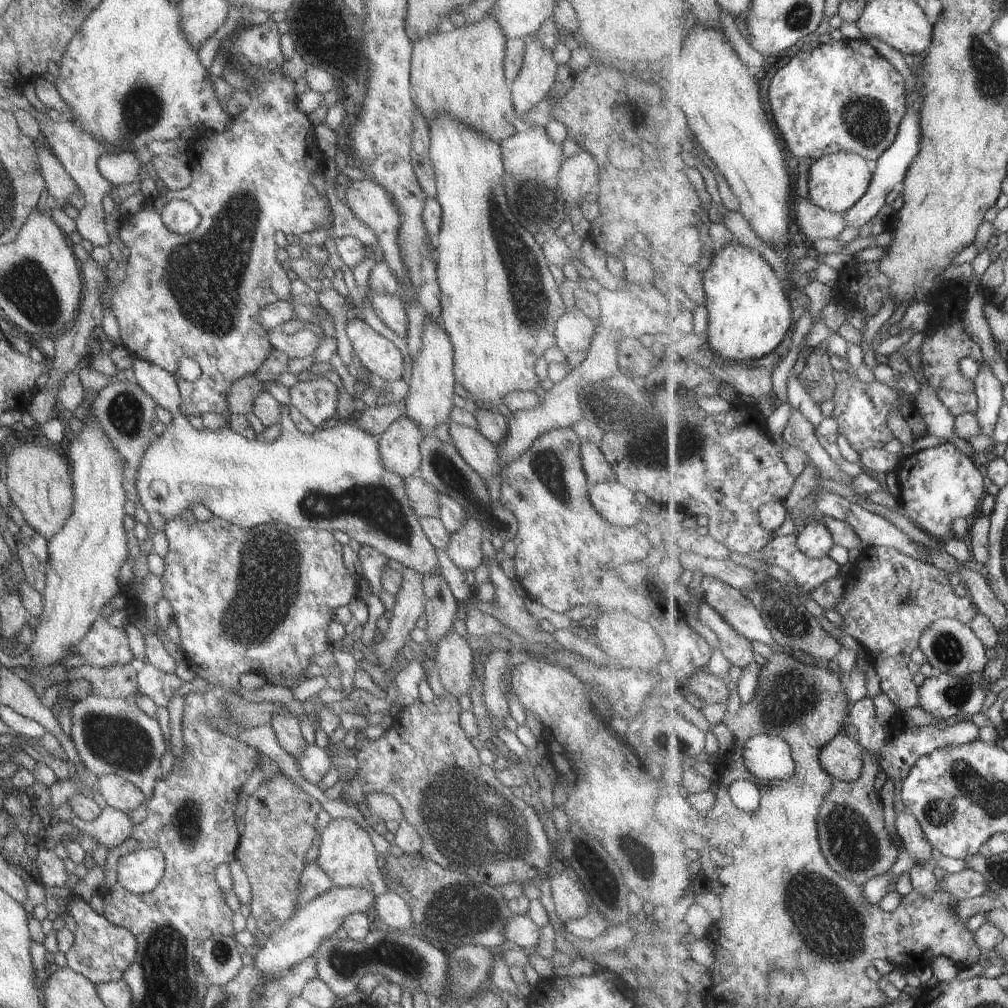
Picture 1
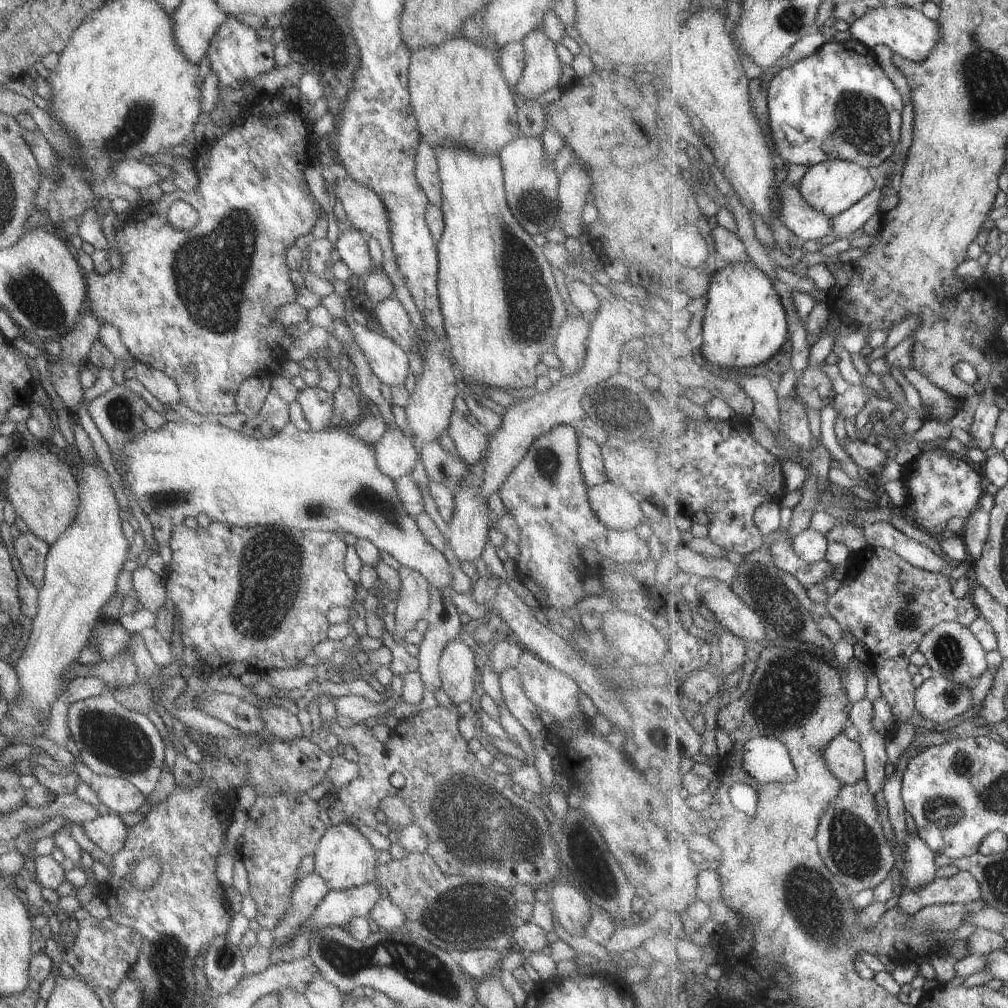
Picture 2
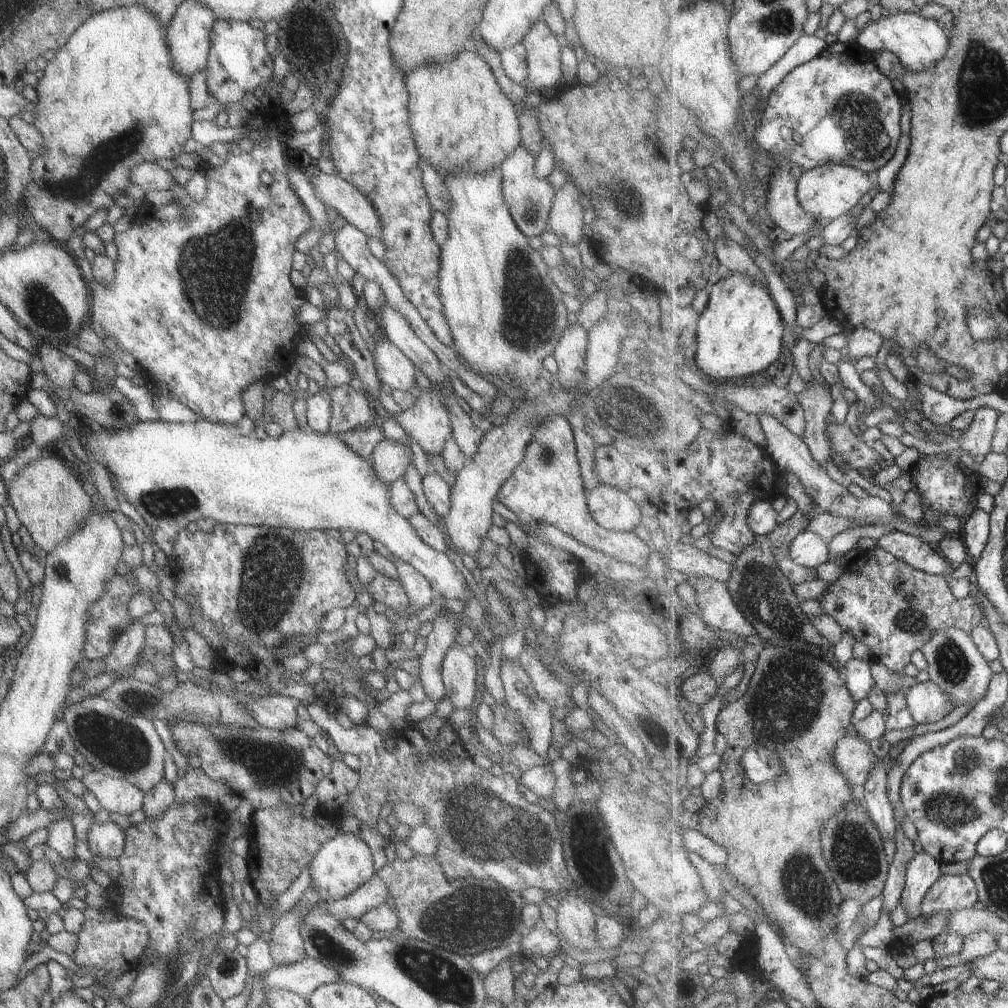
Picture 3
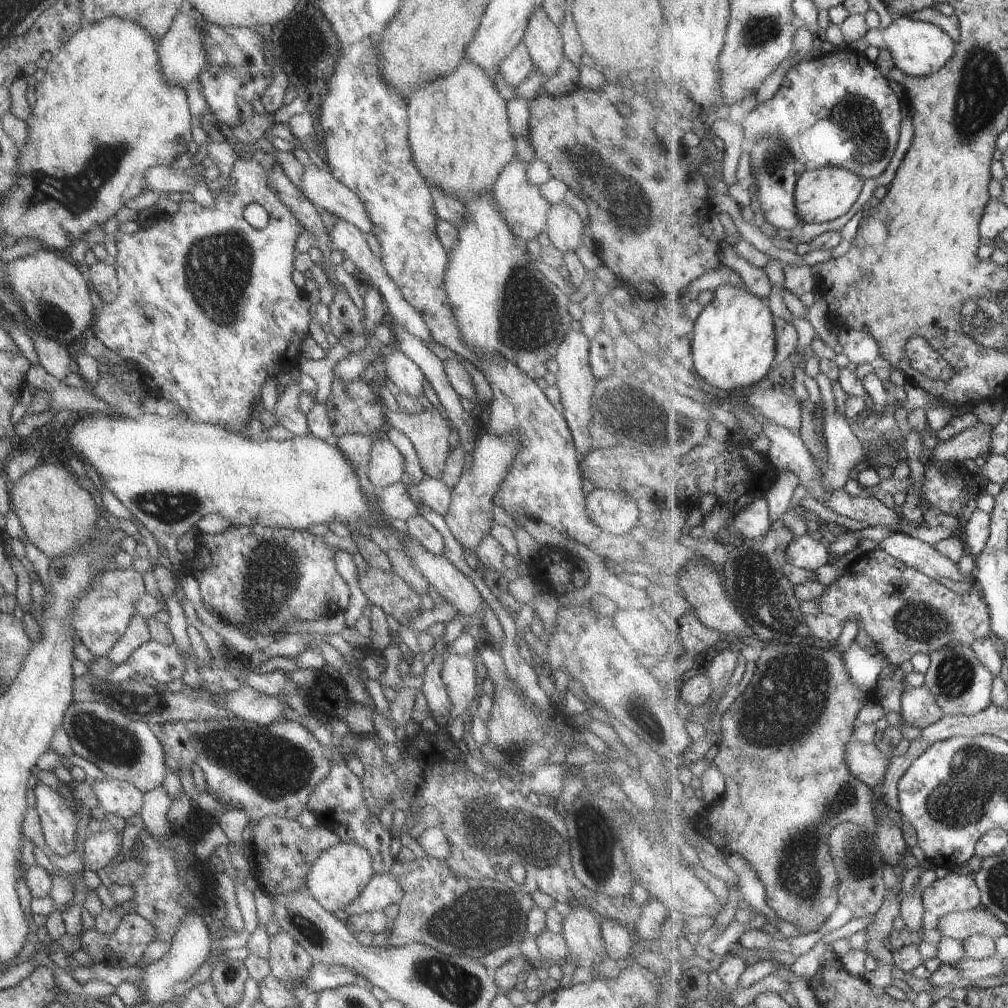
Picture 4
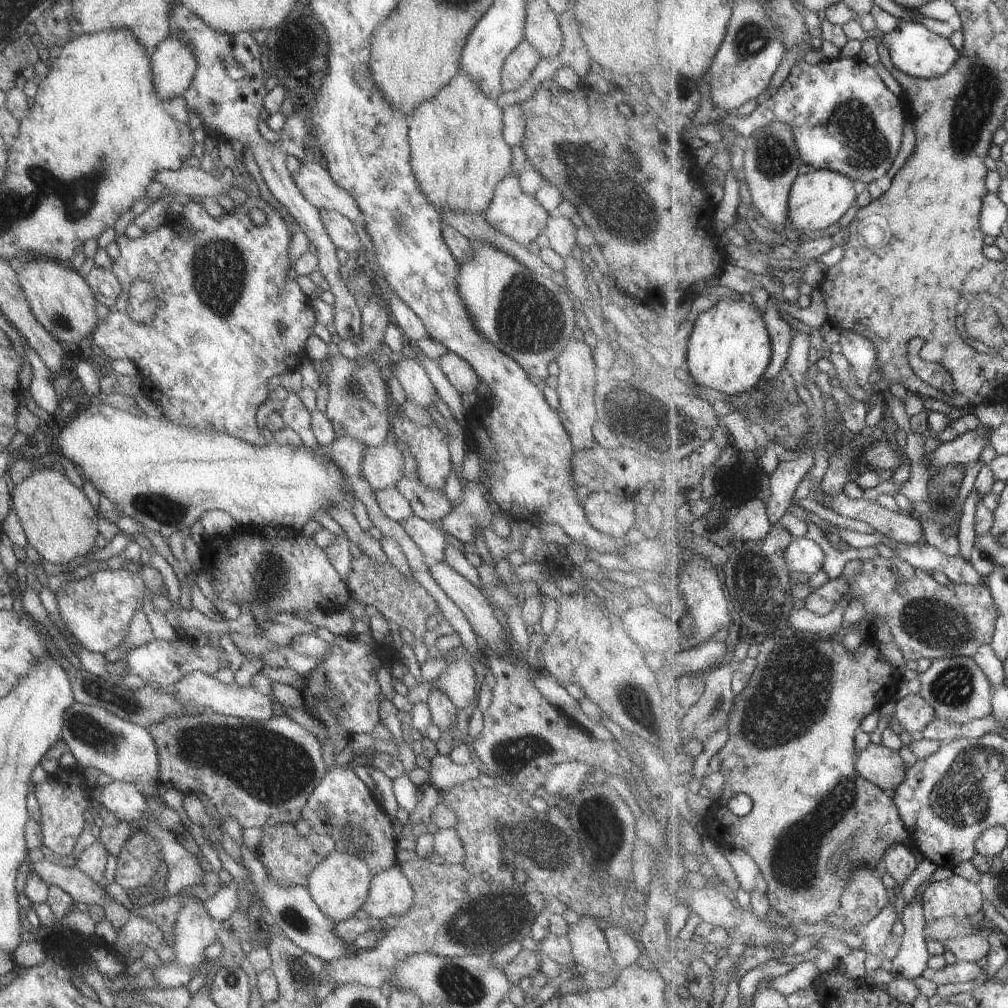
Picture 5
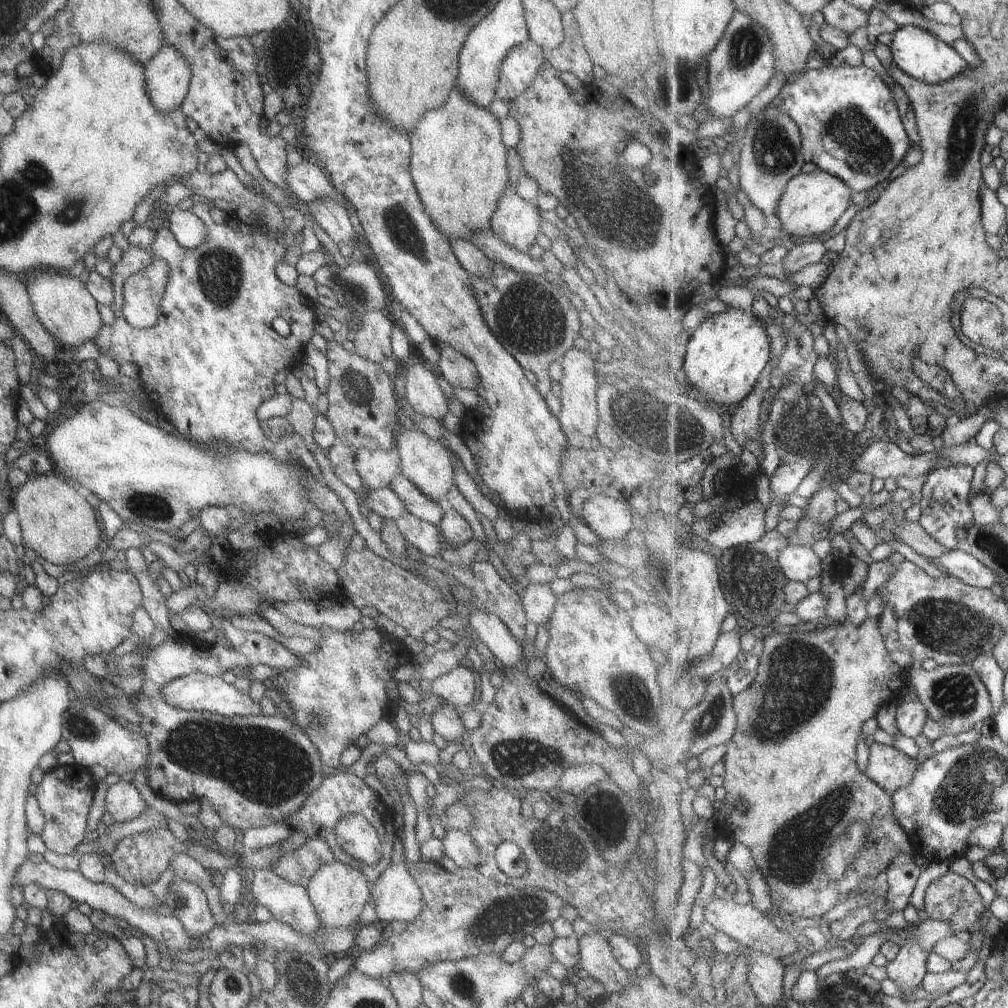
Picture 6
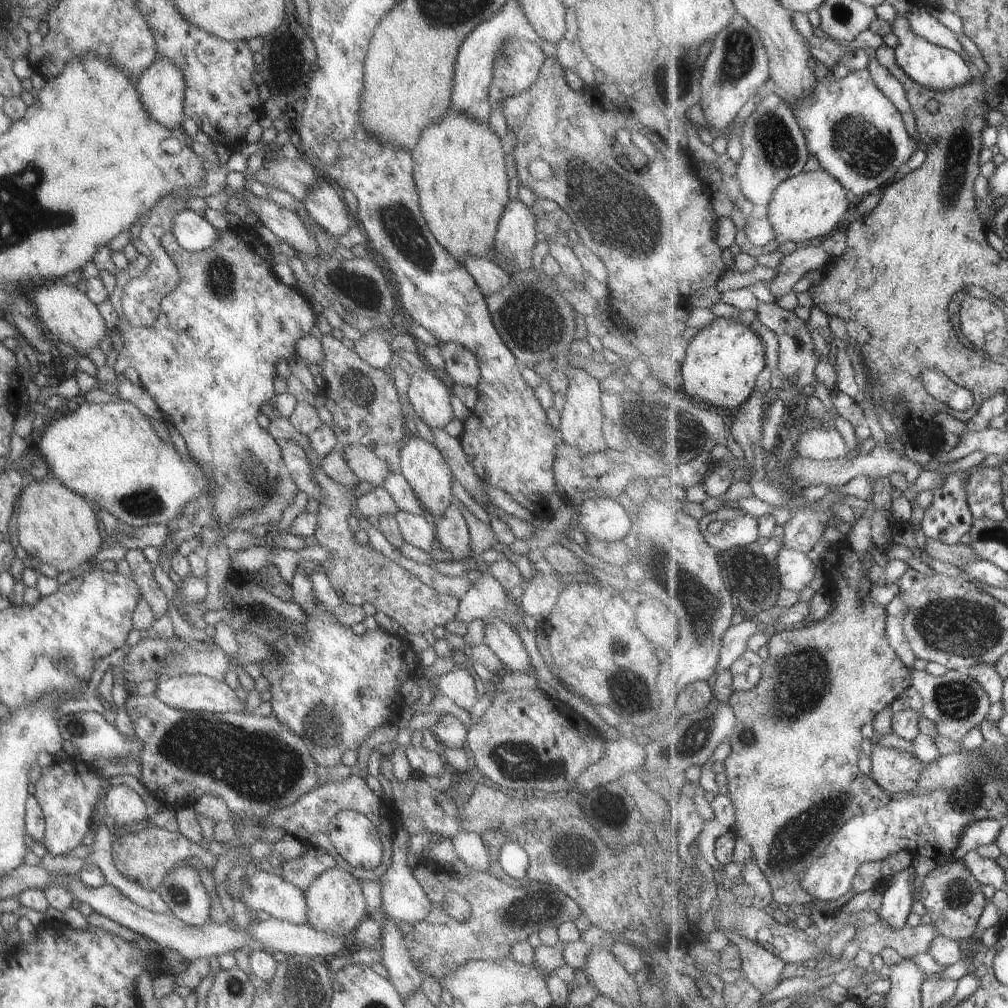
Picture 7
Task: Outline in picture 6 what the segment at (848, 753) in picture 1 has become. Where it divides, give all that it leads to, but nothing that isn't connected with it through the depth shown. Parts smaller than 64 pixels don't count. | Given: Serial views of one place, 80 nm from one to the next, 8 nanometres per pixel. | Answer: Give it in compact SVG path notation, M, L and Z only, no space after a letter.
M869 742L868 746L870 754L865 772L869 778L889 794L912 784L919 769L917 758L910 758L891 745Z

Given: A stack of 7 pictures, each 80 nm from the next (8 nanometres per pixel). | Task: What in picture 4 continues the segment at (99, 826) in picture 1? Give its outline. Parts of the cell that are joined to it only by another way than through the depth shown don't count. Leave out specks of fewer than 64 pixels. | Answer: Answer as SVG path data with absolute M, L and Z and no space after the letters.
M111 827L102 829L99 833L89 834L89 837L84 840L82 857L80 858L83 870L95 872L99 868L105 868L111 858L118 858L122 854L119 848L120 839L121 834L117 834Z

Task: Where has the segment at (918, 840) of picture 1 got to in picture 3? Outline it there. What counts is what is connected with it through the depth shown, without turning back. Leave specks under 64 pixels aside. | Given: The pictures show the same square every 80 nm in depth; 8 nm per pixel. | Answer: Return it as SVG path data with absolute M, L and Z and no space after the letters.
M918 853L909 864L902 906L909 920L917 920L922 914L922 902L929 889L943 876L941 863L930 854Z

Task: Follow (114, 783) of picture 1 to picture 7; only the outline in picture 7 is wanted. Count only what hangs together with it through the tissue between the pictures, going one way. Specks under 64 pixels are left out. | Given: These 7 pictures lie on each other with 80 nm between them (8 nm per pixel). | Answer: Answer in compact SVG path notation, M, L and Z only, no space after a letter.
M126 785L110 786L103 796L105 813L114 819L117 826L129 826L131 823L139 823L146 818L145 805L139 795Z

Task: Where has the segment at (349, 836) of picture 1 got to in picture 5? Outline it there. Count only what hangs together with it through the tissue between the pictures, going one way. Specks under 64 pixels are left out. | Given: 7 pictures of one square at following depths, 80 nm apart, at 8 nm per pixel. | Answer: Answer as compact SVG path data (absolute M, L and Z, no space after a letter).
M331 851L320 863L317 863L306 878L305 887L317 908L333 923L347 920L360 909L365 900L370 883L370 869L363 855L345 854Z

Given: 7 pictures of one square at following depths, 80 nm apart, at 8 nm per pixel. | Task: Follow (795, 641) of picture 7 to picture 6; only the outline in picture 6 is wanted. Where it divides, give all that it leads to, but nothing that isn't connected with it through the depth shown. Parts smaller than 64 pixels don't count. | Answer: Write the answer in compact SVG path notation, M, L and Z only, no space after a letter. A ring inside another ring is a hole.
M868 616L863 622L854 626L849 621L842 623L823 622L816 624L811 630L806 632L791 632L791 634L773 634L763 638L764 651L760 657L758 675L755 677L753 684L743 692L734 695L734 709L738 716L738 727L735 736L726 744L727 753L723 757L724 761L724 782L721 777L716 776L712 782L702 783L698 786L700 795L706 793L710 786L723 785L726 790L725 802L728 806L728 822L717 828L718 834L728 834L729 838L735 843L743 843L753 852L757 868L764 873L766 881L772 890L772 899L776 910L780 913L787 912L793 914L796 919L801 917L819 916L825 912L831 912L835 906L851 898L853 895L859 895L865 888L870 879L876 879L883 873L887 874L890 866L899 855L913 857L915 850L913 844L907 836L908 832L901 826L895 814L894 800L882 786L879 786L865 771L859 770L857 766L857 746L859 738L862 737L865 722L877 716L879 709L886 702L895 699L900 700L901 696L908 690L911 682L908 675L908 669L901 668L891 656L885 646L883 634L879 630L879 617ZM743 797L748 803L745 810L737 810L735 802L737 798ZM853 821L863 821L868 824L870 842L864 849L862 856L848 869L848 873L843 881L833 883L828 880L824 871L824 860L830 851L833 841L836 841L847 830L847 827Z

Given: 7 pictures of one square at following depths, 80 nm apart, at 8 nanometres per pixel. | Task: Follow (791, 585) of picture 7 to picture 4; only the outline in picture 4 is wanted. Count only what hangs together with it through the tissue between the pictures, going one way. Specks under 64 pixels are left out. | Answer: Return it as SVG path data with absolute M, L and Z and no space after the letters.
M804 534L796 536L785 549L785 561L796 567L815 571L831 562L833 554L826 542L821 542Z

